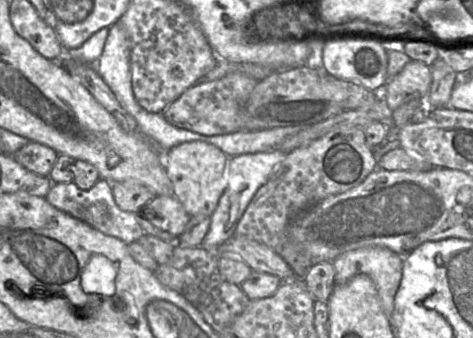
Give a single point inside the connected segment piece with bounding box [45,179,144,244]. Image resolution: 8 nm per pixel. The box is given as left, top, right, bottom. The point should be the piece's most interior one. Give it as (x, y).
(96, 207)

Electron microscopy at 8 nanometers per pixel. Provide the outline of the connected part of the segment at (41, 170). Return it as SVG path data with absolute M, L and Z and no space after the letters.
M30 141L12 154L12 157L31 172L40 176L49 176L58 155L52 148Z

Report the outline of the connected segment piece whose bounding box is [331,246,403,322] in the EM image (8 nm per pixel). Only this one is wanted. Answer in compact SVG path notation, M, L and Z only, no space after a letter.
M369 246L343 253L331 263L336 271L335 284L344 284L358 274L368 275L391 322L395 295L403 274L403 256L385 247Z

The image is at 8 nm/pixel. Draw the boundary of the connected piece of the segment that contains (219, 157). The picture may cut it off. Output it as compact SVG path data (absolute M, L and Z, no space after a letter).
M202 142L181 143L164 152L164 162L174 196L191 216L211 216L228 183L229 156L218 147Z

